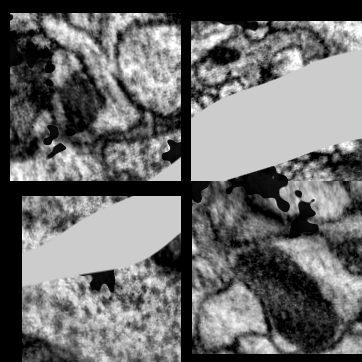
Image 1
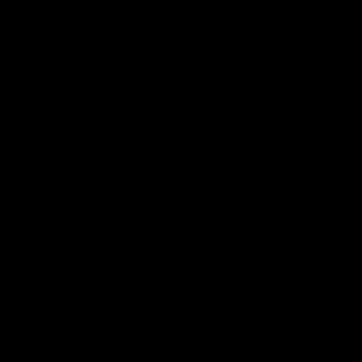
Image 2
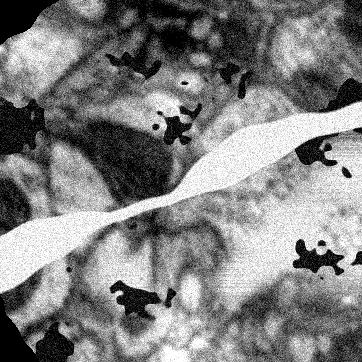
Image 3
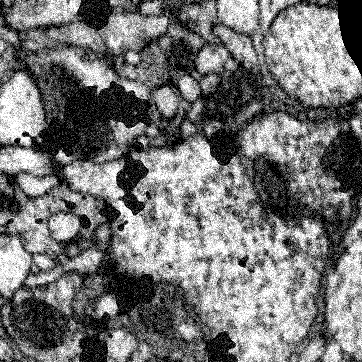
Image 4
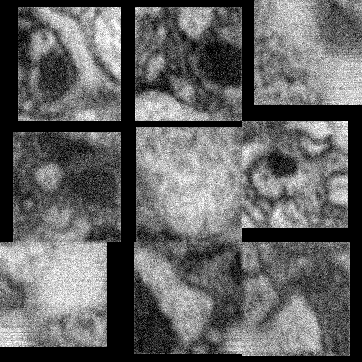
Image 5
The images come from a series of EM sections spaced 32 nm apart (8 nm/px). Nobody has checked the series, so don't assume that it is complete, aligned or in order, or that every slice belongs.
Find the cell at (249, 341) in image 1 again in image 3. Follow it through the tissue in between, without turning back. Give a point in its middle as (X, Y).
(99, 271)

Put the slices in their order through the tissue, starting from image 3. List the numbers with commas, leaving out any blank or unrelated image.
3, 4, 5, 1

